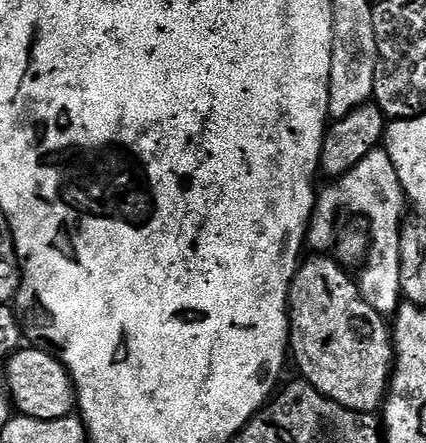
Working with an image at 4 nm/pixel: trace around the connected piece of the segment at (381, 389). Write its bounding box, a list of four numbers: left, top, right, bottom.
[289,254,395,413]

